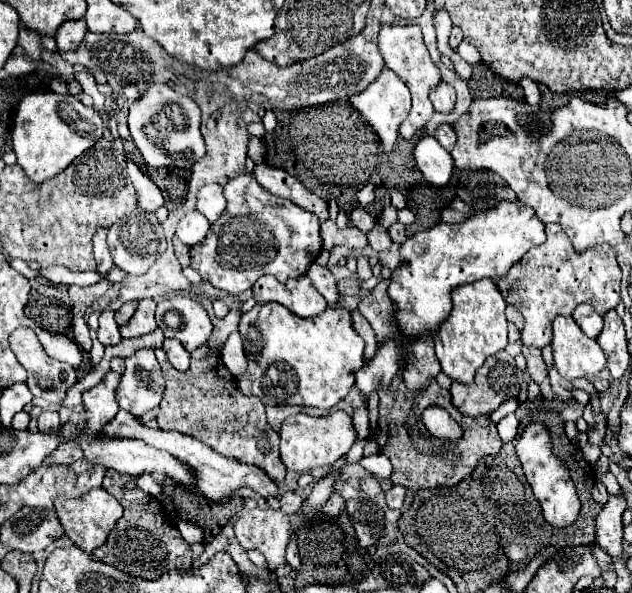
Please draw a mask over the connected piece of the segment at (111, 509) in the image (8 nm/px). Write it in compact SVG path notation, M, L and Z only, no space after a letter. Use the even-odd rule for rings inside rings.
M93 489L85 497L57 495L55 509L57 509L61 523L65 525L67 537L85 553L93 553L99 545L103 545L103 541L107 539L107 533L115 527L115 523L123 515L123 507L119 505L119 501L111 493L107 493L105 489Z

